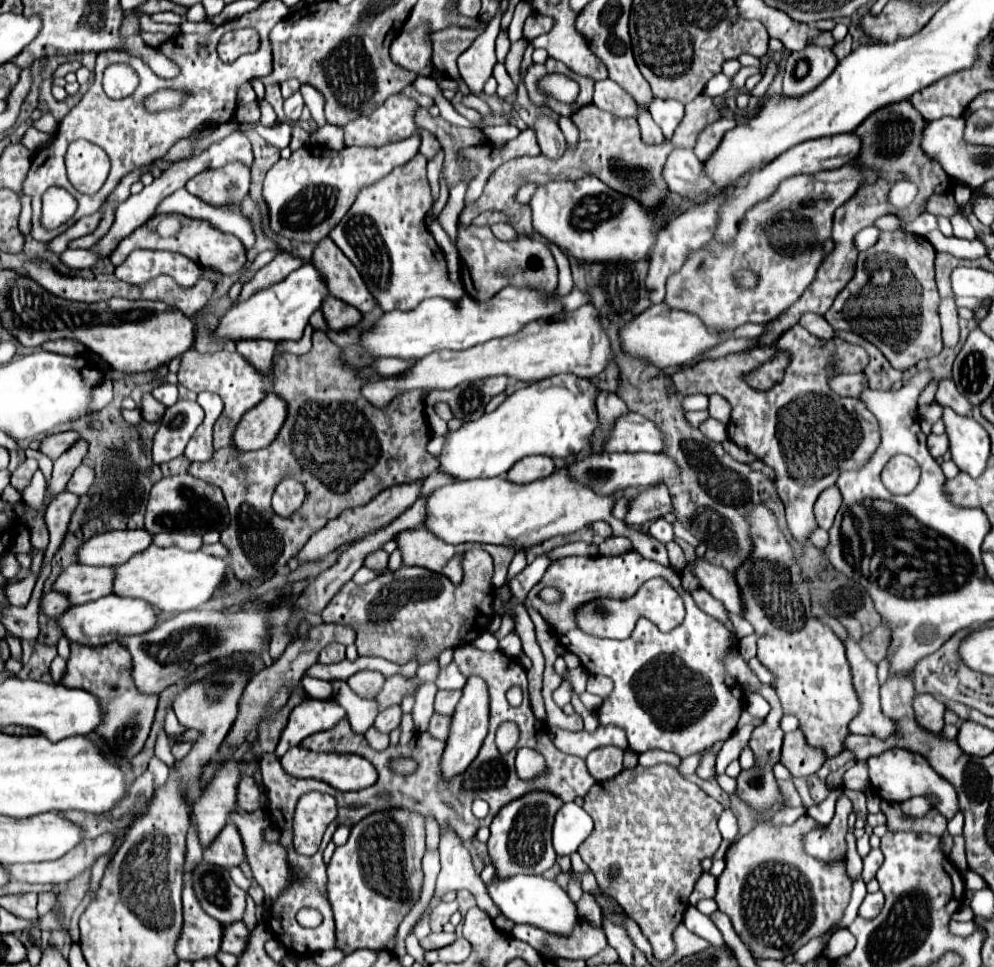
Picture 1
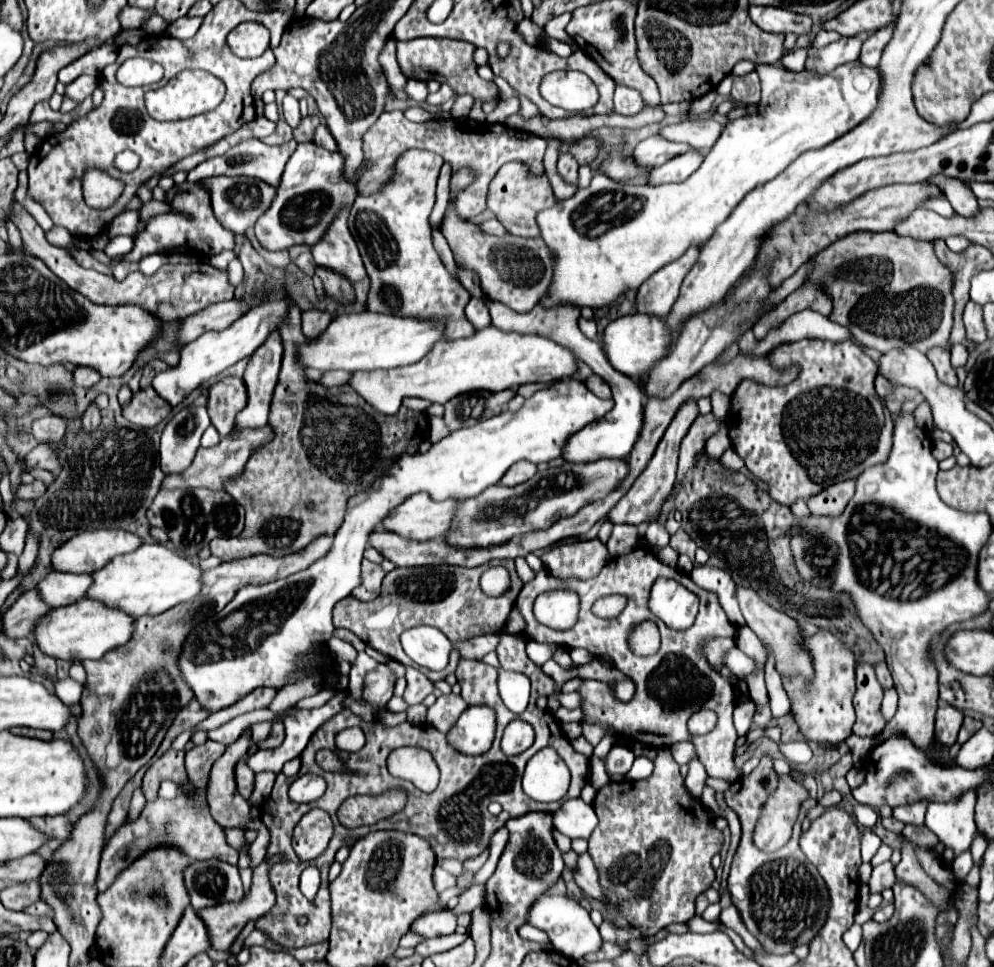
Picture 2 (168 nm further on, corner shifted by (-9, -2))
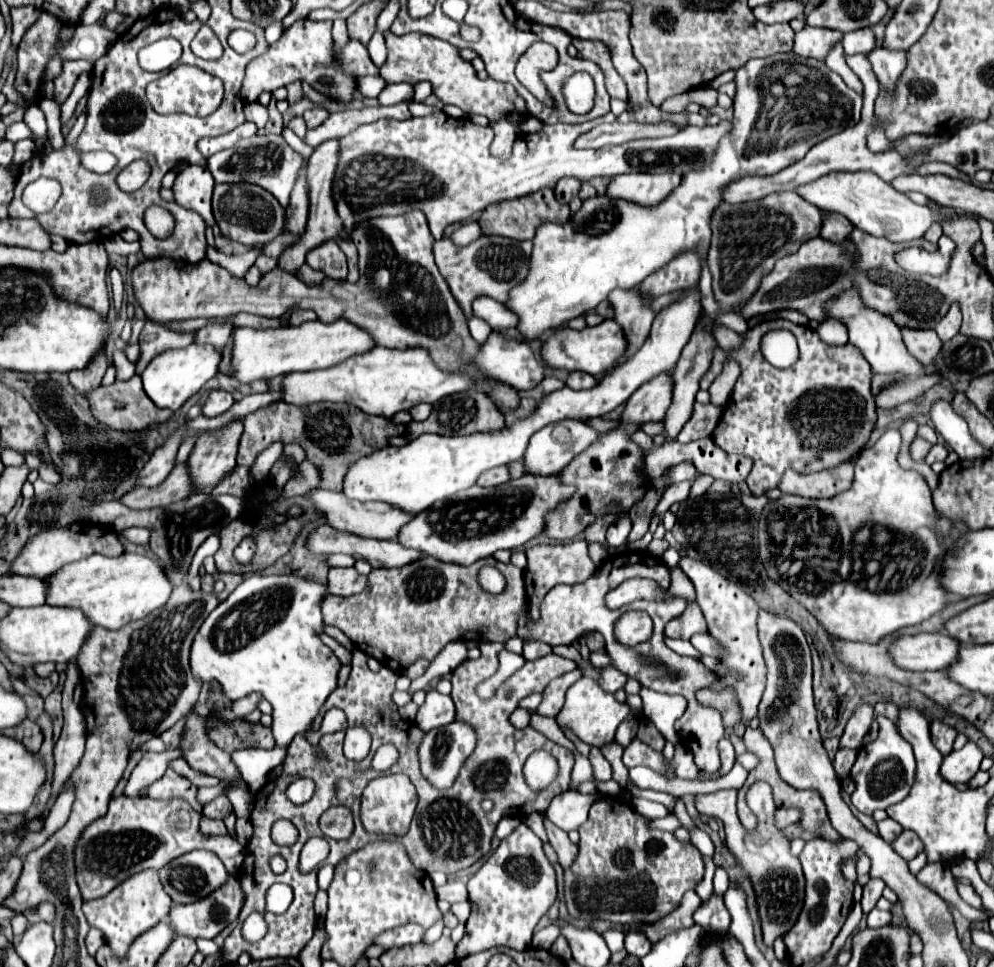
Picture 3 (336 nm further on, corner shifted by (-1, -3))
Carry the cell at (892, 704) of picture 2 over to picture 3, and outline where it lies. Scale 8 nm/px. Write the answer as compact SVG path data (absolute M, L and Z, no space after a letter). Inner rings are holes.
M877 716L877 722L879 736L859 750L857 762L851 770L851 778L857 786L857 790L851 794L851 802L863 814L873 814L879 808L885 810L891 804L901 802L909 794L915 778L915 758L909 742L905 742L905 738L897 734L897 728L889 718Z

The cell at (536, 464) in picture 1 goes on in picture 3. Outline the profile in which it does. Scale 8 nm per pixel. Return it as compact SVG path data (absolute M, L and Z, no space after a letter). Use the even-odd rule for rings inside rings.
M497 466L497 468L487 470L485 474L481 474L481 480L477 480L477 486L499 486L507 480L509 480L507 466Z

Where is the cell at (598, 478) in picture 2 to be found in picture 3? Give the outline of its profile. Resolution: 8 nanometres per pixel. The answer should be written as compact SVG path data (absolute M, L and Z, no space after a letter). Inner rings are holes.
M525 474L517 480L509 480L501 486L481 488L471 486L469 490L457 492L443 502L435 502L429 510L415 514L411 522L401 528L397 540L401 546L419 550L431 558L469 566L481 558L491 556L501 548L519 548L527 540L543 532L545 512L555 508L559 502L573 496L573 486L563 486L557 476L531 476Z

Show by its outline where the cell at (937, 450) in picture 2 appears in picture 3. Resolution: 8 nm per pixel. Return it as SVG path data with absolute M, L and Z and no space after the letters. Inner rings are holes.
M935 444L935 446L929 450L925 462L927 462L929 466L931 466L933 462L943 462L943 460L947 458L947 454L949 454L949 450L947 450L943 444Z

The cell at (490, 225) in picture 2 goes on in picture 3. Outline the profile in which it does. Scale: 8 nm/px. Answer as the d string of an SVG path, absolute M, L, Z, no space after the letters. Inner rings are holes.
M471 222L471 224L463 224L461 228L457 228L449 238L457 244L457 246L467 246L469 242L477 240L481 236L481 228L477 222Z

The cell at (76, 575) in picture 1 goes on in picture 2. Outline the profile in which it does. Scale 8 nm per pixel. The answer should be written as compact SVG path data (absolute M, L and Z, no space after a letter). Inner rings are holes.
M53 571L39 583L39 593L51 607L65 607L85 599L89 585L93 585L91 575Z

